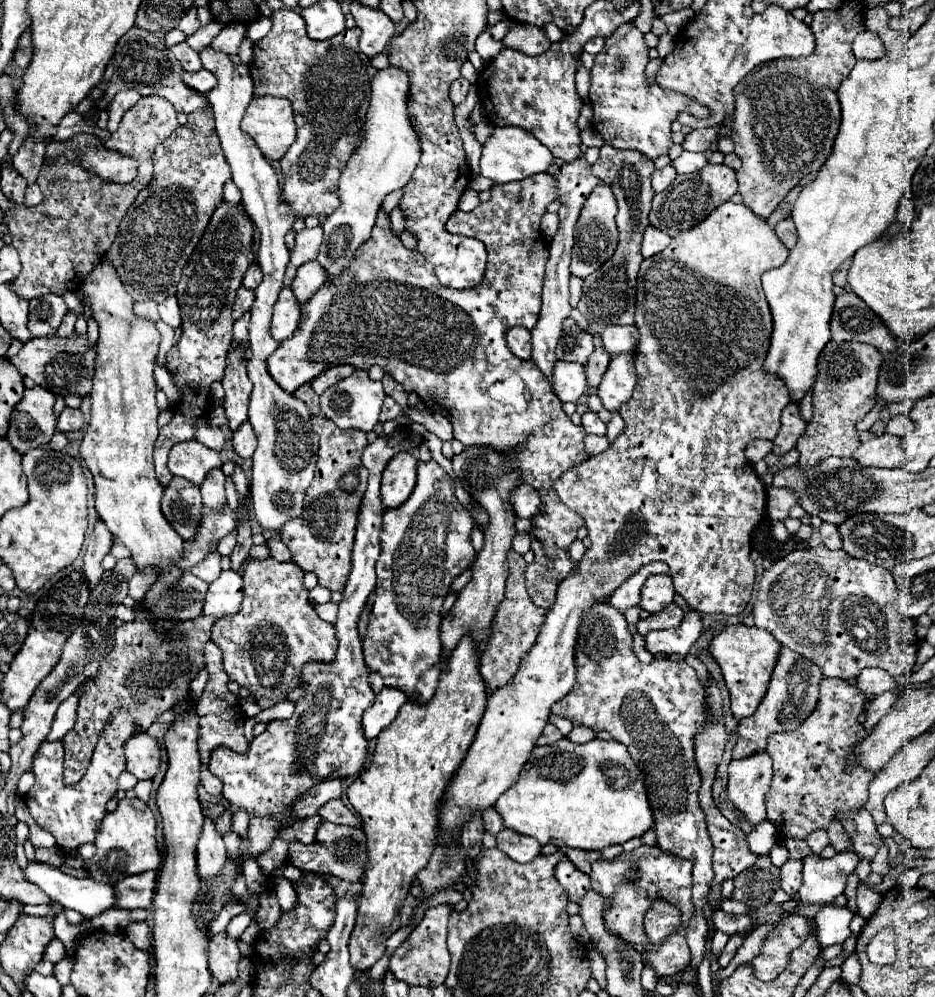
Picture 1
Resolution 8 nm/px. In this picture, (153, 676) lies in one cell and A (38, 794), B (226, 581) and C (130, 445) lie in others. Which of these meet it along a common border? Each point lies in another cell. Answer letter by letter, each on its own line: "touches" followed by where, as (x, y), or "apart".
A: touches (94, 747)
B: touches (208, 616)
C: touches (155, 630)

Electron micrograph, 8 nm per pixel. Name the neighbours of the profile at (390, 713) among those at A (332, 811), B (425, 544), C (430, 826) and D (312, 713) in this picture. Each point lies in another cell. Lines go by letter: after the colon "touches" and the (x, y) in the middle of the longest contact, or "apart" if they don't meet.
A: apart
B: touches (399, 689)
C: touches (393, 720)
D: touches (362, 717)

